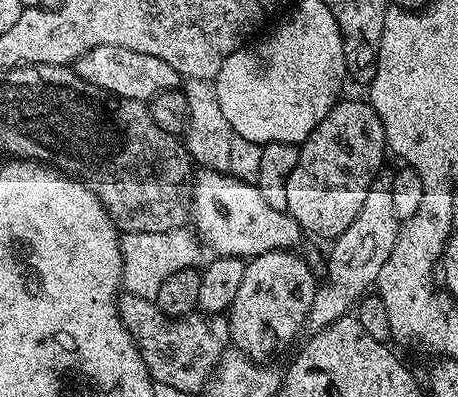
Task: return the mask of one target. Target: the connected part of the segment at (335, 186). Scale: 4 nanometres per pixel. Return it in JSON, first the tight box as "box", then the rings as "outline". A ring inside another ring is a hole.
{"box":[286,100,388,239],"outline":[[[339,100],[324,119],[301,142],[298,162],[288,175],[286,212],[302,228],[303,234],[333,239],[348,231],[352,219],[360,215],[364,198],[375,177],[383,172],[382,160],[388,157],[384,123],[369,100]]]}

